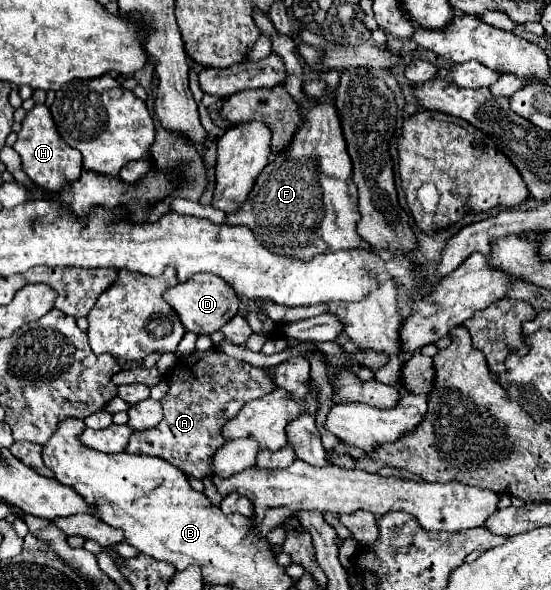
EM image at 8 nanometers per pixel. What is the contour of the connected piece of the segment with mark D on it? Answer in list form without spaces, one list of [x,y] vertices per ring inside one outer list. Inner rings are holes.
[[[194,274],[190,280],[168,288],[168,292],[164,292],[164,300],[168,300],[168,304],[178,312],[184,328],[194,334],[212,334],[220,330],[240,308],[234,288],[216,274]]]

